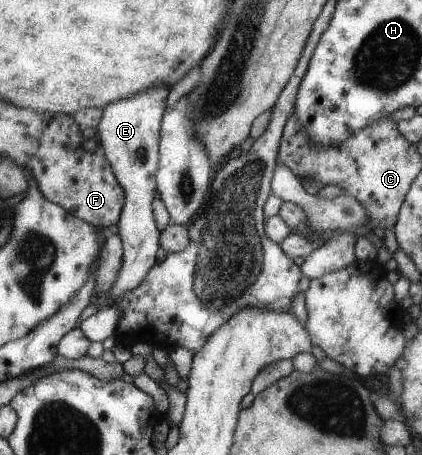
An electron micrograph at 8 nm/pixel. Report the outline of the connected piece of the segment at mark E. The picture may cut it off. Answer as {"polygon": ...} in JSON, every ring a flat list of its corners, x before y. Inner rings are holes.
{"polygon":[[161,83,133,97,117,99,117,102,109,103,109,106,101,109,101,121,97,125,101,152,111,165,125,195,118,233,123,247,123,259,115,283,109,291,109,306,123,295,136,290,157,259,155,255,159,251,159,231,155,227,151,203,155,199,155,189,159,189,156,172,159,170,160,160,160,128,167,113,170,93,169,88]]}

